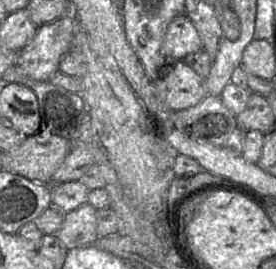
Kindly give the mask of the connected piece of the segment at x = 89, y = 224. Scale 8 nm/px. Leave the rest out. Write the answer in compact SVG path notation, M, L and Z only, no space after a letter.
M86 203L64 213L63 225L56 236L67 250L93 244L98 239L96 210Z

